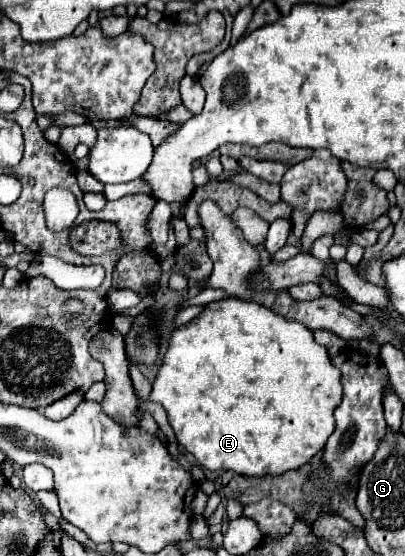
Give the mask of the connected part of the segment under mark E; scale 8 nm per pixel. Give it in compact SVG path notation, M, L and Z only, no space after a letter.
M229 297L205 305L197 319L171 333L169 349L153 381L149 399L165 407L177 441L201 467L261 477L299 469L321 451L335 429L333 411L341 401L341 383L327 349L313 339L313 333L305 325L287 321L255 301Z

